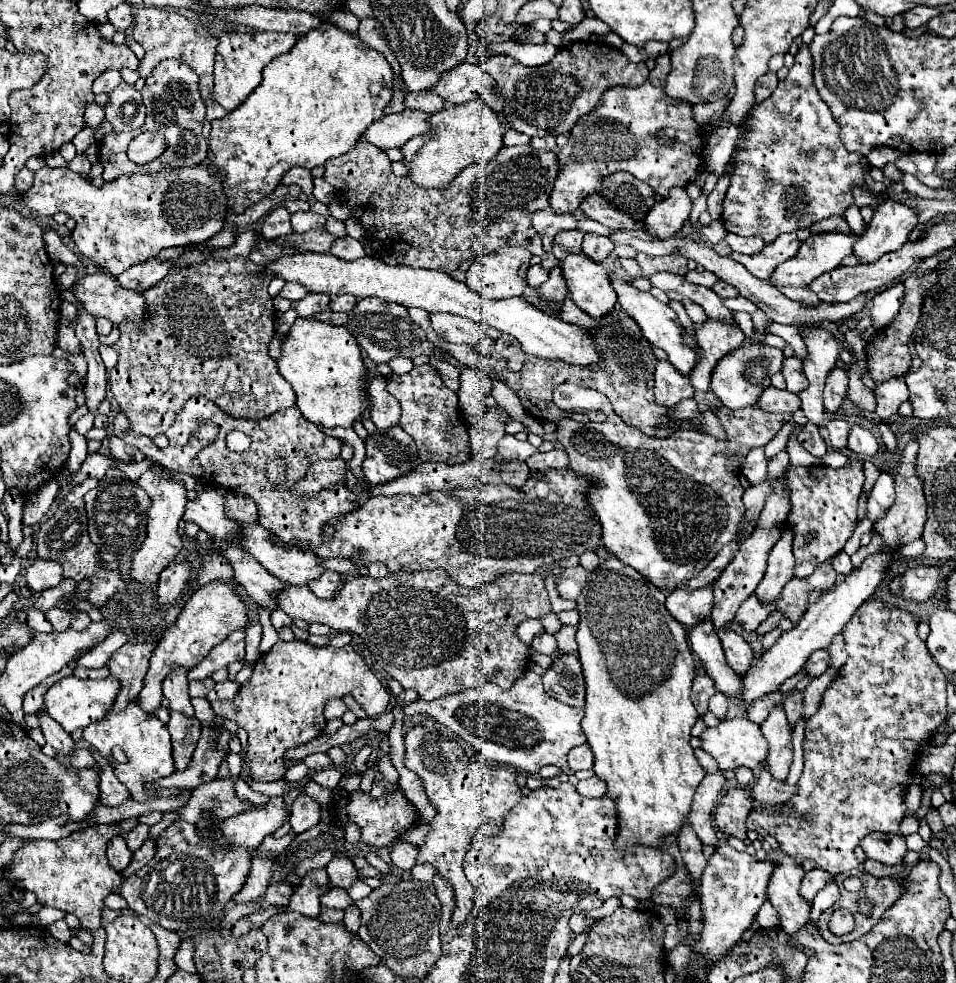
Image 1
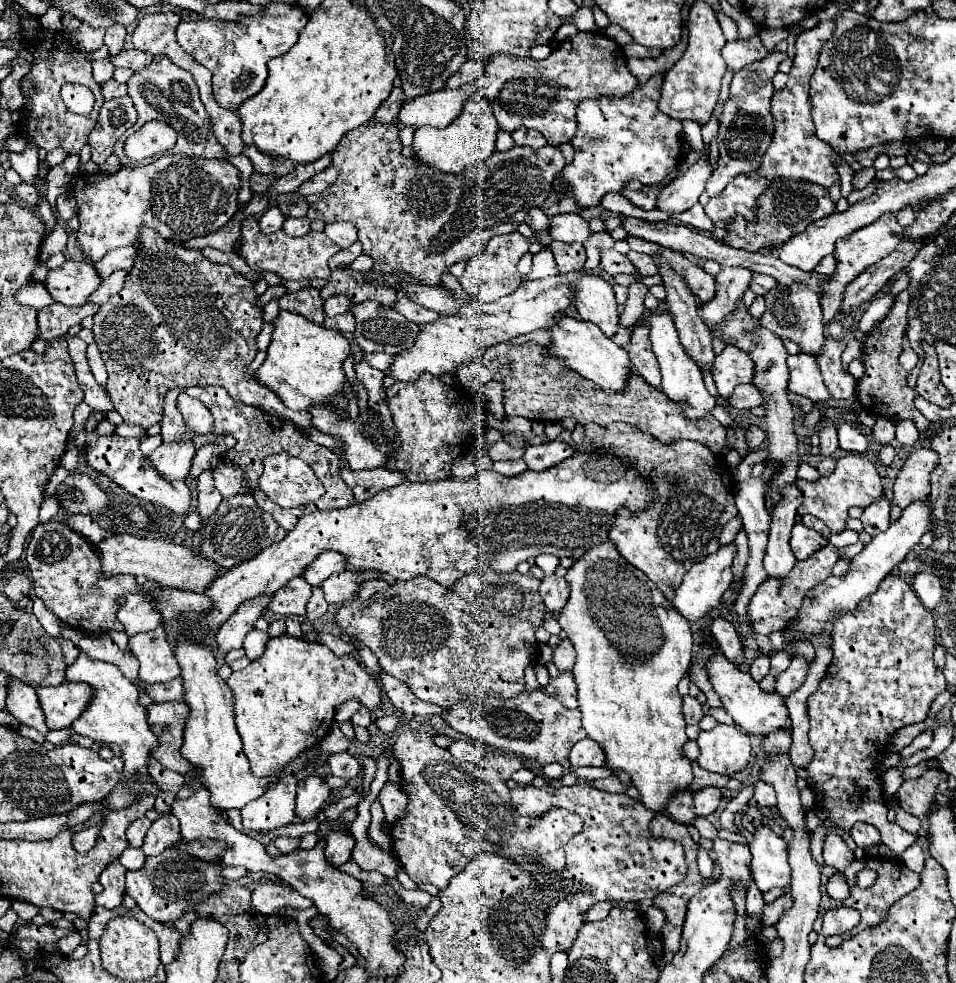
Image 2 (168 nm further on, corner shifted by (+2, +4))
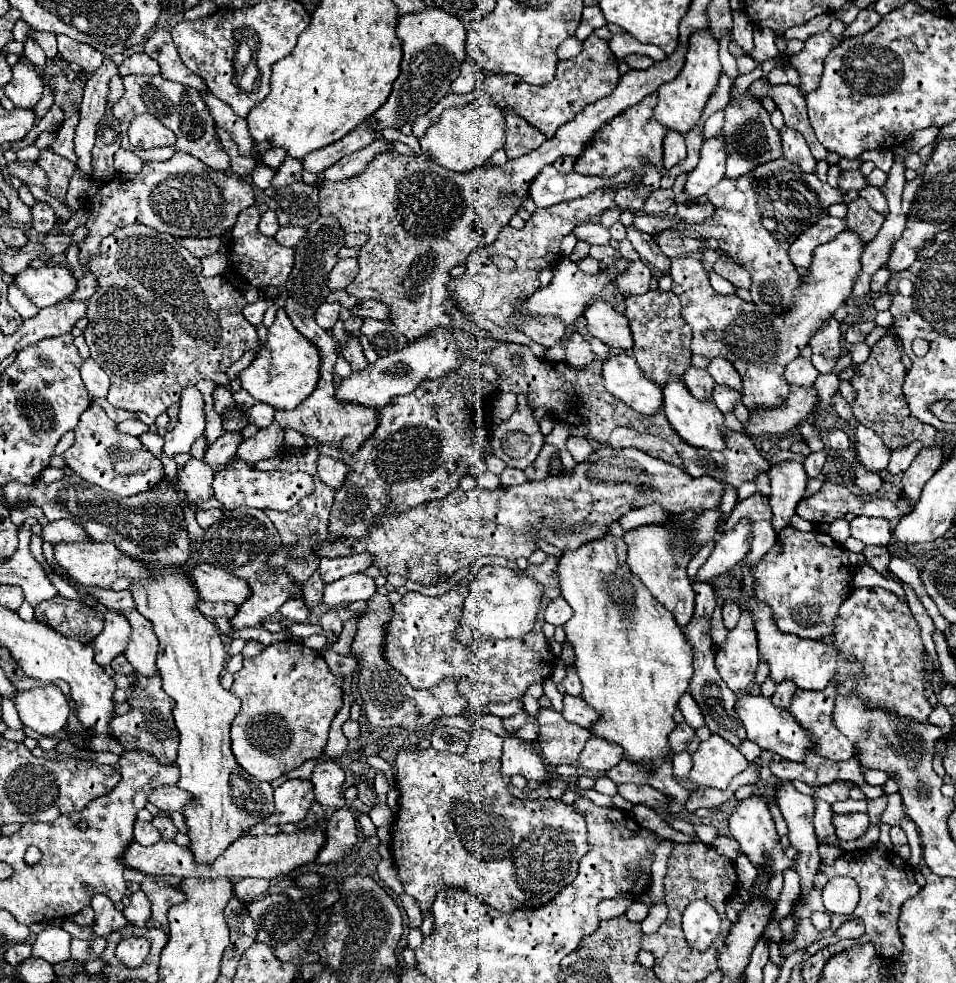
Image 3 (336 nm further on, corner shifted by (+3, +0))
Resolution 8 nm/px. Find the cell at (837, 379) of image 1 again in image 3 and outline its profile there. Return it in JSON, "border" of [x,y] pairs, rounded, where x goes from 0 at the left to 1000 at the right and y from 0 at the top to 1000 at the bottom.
{"border":[[[868,323],[849,344],[847,344],[847,354],[849,354],[849,370],[858,380],[870,378],[877,362],[881,360],[881,340],[879,332],[872,323]]]}

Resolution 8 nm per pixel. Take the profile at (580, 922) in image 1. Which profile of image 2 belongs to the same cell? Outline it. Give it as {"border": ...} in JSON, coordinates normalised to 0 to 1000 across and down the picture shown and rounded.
{"border":[[[633,916],[633,918],[624,918],[616,928],[612,928],[612,936],[616,938],[620,938],[620,936],[631,936],[631,934],[635,934],[635,930],[639,928],[639,918],[637,916]]]}

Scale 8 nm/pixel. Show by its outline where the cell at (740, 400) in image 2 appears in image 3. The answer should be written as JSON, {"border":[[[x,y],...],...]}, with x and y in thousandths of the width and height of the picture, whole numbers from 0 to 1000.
{"border":[[[747,393],[747,399],[745,399],[745,409],[759,421],[759,419],[766,419],[770,409],[776,407],[776,401],[770,399],[770,397],[764,397],[759,393]]]}

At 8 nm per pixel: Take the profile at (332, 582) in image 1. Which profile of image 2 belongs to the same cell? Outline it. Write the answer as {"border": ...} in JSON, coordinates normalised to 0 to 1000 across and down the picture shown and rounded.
{"border":[[[365,580],[348,584],[346,588],[342,588],[336,594],[336,598],[340,602],[340,610],[344,614],[355,614],[355,612],[369,608],[384,588],[386,588],[386,584],[376,584],[376,582],[365,582]]]}

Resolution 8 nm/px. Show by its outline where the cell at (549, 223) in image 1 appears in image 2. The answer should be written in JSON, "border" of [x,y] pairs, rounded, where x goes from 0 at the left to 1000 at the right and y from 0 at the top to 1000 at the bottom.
{"border":[[[585,218],[576,222],[574,236],[578,244],[587,246],[612,246],[618,240],[616,226],[606,218]]]}

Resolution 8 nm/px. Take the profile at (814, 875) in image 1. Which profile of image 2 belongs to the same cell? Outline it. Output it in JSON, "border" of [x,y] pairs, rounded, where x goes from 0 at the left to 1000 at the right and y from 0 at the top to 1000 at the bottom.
{"border":[[[823,907],[823,909],[815,911],[813,916],[809,916],[809,918],[804,918],[804,920],[798,922],[796,938],[798,938],[800,942],[811,942],[811,940],[815,938],[817,930],[819,930],[821,926],[825,926],[825,924],[827,924],[827,909]]]}

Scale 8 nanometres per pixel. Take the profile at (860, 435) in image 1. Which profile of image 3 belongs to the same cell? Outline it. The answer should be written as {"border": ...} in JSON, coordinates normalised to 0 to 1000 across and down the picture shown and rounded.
{"border":[[[872,437],[866,448],[868,448],[868,456],[870,458],[881,460],[881,458],[887,458],[889,456],[889,448],[887,448],[885,439],[881,439],[881,437]]]}

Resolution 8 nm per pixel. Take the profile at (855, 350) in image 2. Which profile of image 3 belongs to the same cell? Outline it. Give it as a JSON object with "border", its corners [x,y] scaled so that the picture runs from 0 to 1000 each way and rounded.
{"border":[[[874,399],[874,403],[872,403],[872,417],[877,419],[877,423],[887,427],[891,433],[897,433],[897,427],[891,423],[891,413],[883,407],[883,403],[879,399]]]}

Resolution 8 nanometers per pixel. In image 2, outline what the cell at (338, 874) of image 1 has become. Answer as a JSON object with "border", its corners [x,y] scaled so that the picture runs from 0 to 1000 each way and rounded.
{"border":[[[344,844],[340,850],[340,873],[346,881],[355,881],[367,873],[371,852],[363,844]]]}

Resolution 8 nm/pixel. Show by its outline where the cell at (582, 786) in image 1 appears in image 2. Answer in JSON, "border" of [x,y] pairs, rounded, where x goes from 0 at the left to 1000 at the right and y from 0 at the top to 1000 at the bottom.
{"border":[[[637,789],[633,793],[622,793],[620,800],[629,802],[629,804],[635,804],[635,806],[654,806],[654,800],[645,789]]]}

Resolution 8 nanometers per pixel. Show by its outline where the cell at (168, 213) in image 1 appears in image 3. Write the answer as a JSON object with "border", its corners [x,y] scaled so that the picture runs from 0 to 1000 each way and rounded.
{"border":[[[184,155],[174,165],[153,165],[144,177],[128,177],[92,201],[94,222],[90,242],[82,248],[82,264],[90,273],[92,262],[103,256],[109,240],[132,228],[151,228],[182,242],[218,242],[241,234],[249,218],[266,208],[264,189],[247,177],[220,173],[207,161]]]}

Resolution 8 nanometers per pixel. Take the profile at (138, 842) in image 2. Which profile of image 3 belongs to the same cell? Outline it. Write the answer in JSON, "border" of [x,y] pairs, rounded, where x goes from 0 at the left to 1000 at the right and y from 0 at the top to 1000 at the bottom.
{"border":[[[144,834],[140,838],[140,855],[144,859],[149,859],[149,861],[157,861],[157,859],[161,859],[161,857],[167,855],[167,846],[157,836]]]}

